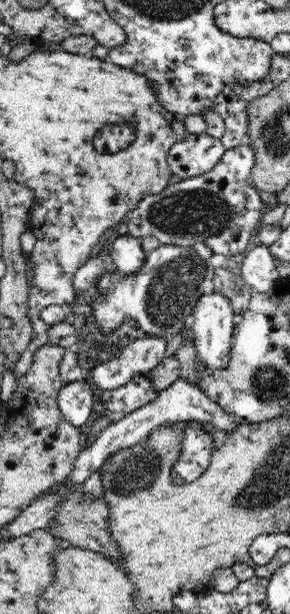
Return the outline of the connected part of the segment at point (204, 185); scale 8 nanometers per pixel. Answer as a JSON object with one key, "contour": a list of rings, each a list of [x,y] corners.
{"contour":[[[245,141],[242,145],[228,149],[218,160],[218,164],[204,174],[187,179],[175,179],[158,194],[143,198],[125,219],[129,221],[127,234],[138,238],[153,236],[161,245],[174,245],[182,248],[192,248],[197,243],[202,243],[210,248],[214,255],[224,255],[229,261],[232,258],[235,260],[236,256],[237,259],[243,257],[243,253],[250,244],[250,237],[257,231],[263,213],[268,210],[258,194],[258,189],[250,183],[253,166],[254,149],[250,149],[250,143]]]}

